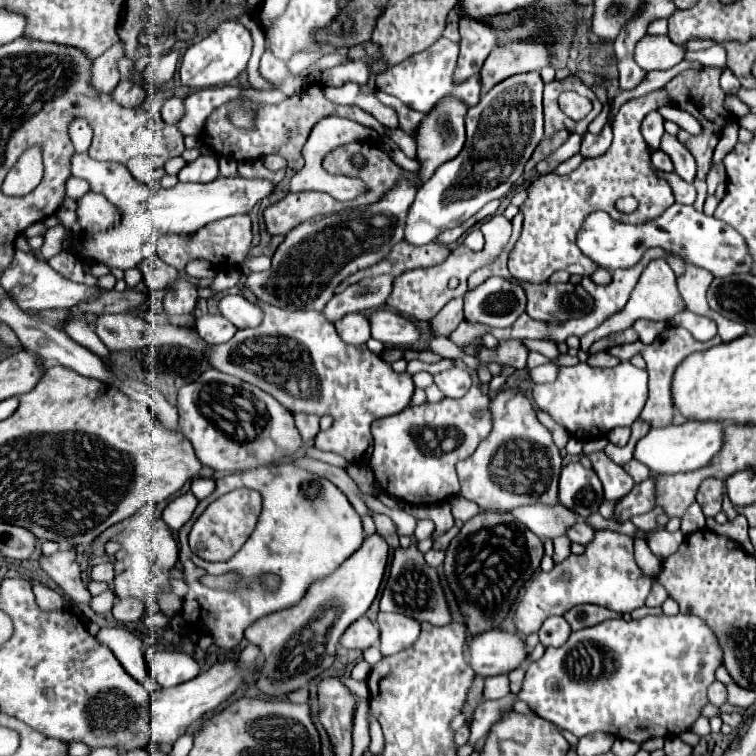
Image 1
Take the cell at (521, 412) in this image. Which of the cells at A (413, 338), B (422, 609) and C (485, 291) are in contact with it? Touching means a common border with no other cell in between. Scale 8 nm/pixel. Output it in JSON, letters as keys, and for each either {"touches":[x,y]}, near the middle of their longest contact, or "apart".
{"A":"apart","B":"apart","C":"apart"}

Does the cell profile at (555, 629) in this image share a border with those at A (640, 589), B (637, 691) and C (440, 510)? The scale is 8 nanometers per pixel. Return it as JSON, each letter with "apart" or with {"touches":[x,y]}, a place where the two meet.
{"A":{"touches":[546,619]},"B":{"touches":[562,644]},"C":"apart"}

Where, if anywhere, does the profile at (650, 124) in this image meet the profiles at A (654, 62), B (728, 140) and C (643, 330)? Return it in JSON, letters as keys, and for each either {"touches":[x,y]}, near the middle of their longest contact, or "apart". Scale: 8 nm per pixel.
{"A":"apart","B":"apart","C":"apart"}

